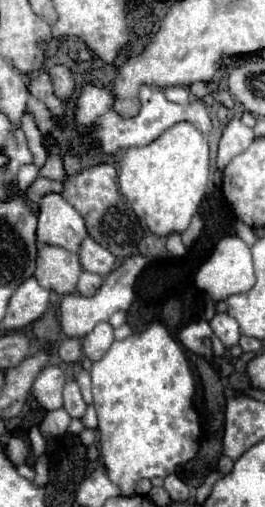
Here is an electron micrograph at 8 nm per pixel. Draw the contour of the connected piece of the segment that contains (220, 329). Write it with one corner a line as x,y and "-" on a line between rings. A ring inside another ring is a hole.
215,314
211,320
209,320
209,326
213,330
213,334
229,348
229,346
235,346
239,342
239,324
235,318
231,318
229,314

